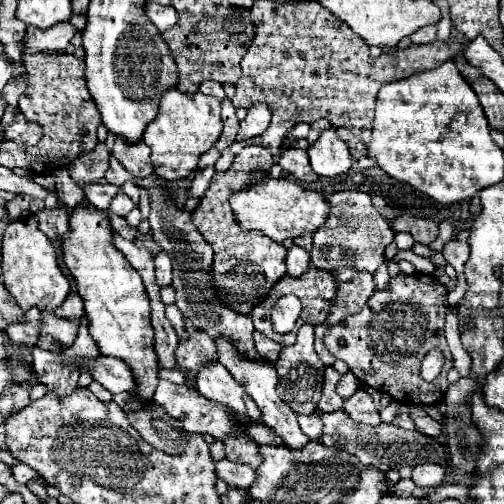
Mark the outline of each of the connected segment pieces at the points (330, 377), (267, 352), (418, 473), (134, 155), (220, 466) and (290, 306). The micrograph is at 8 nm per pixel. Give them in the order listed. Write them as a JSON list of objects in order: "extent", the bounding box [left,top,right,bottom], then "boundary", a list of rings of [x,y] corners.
[{"extent":[318,366,344,412],"boundary":[[[332,366],[326,368],[326,378],[324,378],[324,390],[322,390],[322,398],[318,404],[320,412],[336,412],[344,408],[344,400],[336,394],[336,382],[340,380],[342,374],[338,374],[336,370],[332,370]]]},{"extent":[254,332,282,362],"boundary":[[[254,332],[254,344],[256,344],[256,350],[262,354],[262,356],[268,356],[270,362],[276,362],[276,356],[280,354],[282,346],[274,340],[268,340],[264,334],[260,332]]]},{"extent":[412,464,446,488],"boundary":[[[418,464],[412,468],[412,480],[416,486],[424,486],[424,488],[432,488],[432,486],[440,486],[444,482],[446,470],[440,464]]]},{"extent":[112,136,154,176],"boundary":[[[118,136],[112,148],[112,154],[116,154],[122,166],[130,170],[134,176],[150,176],[154,172],[150,164],[150,148],[144,144],[144,140],[136,144],[128,144],[122,136]]]},{"extent":[216,460,256,488],"boundary":[[[218,460],[216,462],[216,476],[222,478],[224,482],[228,482],[230,486],[236,488],[248,488],[248,484],[252,484],[256,472],[244,464],[232,464],[230,460]]]},{"extent":[270,294,302,334],"boundary":[[[286,294],[280,300],[276,300],[276,304],[272,306],[272,314],[270,314],[274,332],[278,332],[278,334],[292,332],[296,326],[296,320],[300,316],[300,310],[302,310],[300,300],[294,294]]]}]

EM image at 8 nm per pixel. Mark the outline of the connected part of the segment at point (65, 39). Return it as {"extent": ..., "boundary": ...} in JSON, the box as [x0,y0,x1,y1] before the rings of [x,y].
{"extent":[20,24,74,54],"boundary":[[[56,24],[56,28],[48,28],[48,32],[40,32],[40,28],[26,28],[26,36],[20,42],[24,54],[38,54],[38,52],[64,52],[74,36],[74,26]]]}

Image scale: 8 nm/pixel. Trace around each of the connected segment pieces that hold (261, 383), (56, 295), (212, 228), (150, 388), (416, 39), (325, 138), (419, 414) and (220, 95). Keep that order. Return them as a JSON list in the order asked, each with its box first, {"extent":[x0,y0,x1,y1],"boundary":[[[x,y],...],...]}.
[{"extent":[216,340,310,450],"boundary":[[[216,340],[216,346],[218,346],[218,356],[220,356],[220,364],[228,368],[228,372],[236,378],[236,382],[240,382],[244,386],[244,390],[252,396],[252,400],[258,404],[258,408],[262,410],[264,414],[264,422],[284,440],[284,446],[286,448],[292,448],[292,450],[302,450],[304,444],[310,442],[308,436],[302,434],[300,426],[298,426],[298,420],[296,420],[296,412],[292,412],[282,400],[280,396],[276,394],[276,382],[278,382],[278,376],[276,376],[276,370],[272,364],[248,364],[248,360],[240,360],[236,356],[236,348],[232,348],[230,344],[224,344],[224,340]]]},{"extent":[2,216,70,312],"boundary":[[[34,216],[20,218],[6,226],[2,236],[2,276],[6,290],[14,296],[16,304],[24,312],[30,308],[54,312],[70,292],[70,282],[58,266],[52,242],[36,228]]]},{"extent":[192,146,286,314],"boundary":[[[244,146],[242,152],[236,156],[234,164],[224,174],[216,172],[212,176],[204,198],[192,214],[196,228],[202,232],[202,236],[214,250],[212,276],[220,300],[224,300],[228,308],[244,314],[248,314],[256,304],[260,304],[260,300],[264,300],[270,288],[286,274],[286,248],[274,240],[268,240],[268,236],[262,236],[262,232],[240,232],[240,228],[236,228],[228,196],[232,196],[232,192],[238,192],[246,184],[258,182],[256,178],[252,178],[252,172],[256,168],[270,168],[272,164],[272,154],[266,148]]]},{"extent":[60,200,160,406],"boundary":[[[84,200],[70,212],[68,226],[70,226],[68,232],[60,236],[62,258],[64,258],[64,264],[70,270],[72,278],[76,280],[78,294],[84,300],[84,314],[88,318],[90,336],[98,344],[98,350],[102,356],[116,356],[128,364],[128,368],[132,370],[134,382],[136,382],[132,396],[140,404],[148,406],[148,404],[152,404],[152,396],[154,396],[154,390],[160,380],[158,378],[160,366],[158,366],[158,358],[154,352],[154,332],[152,332],[152,324],[150,324],[150,300],[148,300],[146,288],[140,280],[140,274],[128,264],[128,260],[124,260],[124,254],[114,246],[108,210],[96,210],[90,206],[88,200]]]},{"extent":[410,26,436,44],"boundary":[[[428,26],[428,28],[420,28],[420,32],[414,32],[410,36],[412,44],[432,44],[436,40],[436,26]]]},{"extent":[308,130,352,176],"boundary":[[[324,130],[316,142],[310,144],[308,148],[308,158],[310,166],[318,176],[338,176],[350,170],[352,156],[346,146],[336,136],[336,130]]]},{"extent":[408,406,442,436],"boundary":[[[408,406],[408,408],[410,408],[412,420],[416,422],[416,430],[420,430],[420,432],[426,434],[426,436],[440,436],[442,426],[440,426],[436,420],[432,420],[432,418],[424,412],[422,406]]]},{"extent":[200,82,226,102],"boundary":[[[204,82],[204,84],[200,84],[200,92],[202,92],[202,94],[210,94],[210,96],[218,98],[220,102],[226,98],[226,96],[224,96],[224,88],[222,88],[218,82]]]}]

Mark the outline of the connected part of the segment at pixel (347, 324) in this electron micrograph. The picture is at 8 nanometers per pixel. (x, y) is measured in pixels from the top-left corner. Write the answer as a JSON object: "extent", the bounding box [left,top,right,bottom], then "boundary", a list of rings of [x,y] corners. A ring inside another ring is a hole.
{"extent":[324,274,458,406],"boundary":[[[396,274],[394,278],[388,280],[388,286],[384,290],[376,290],[366,306],[354,314],[354,316],[348,316],[344,318],[342,322],[334,327],[328,328],[324,332],[324,346],[336,356],[340,358],[342,362],[348,364],[350,372],[366,386],[378,390],[378,392],[384,392],[384,394],[390,394],[396,402],[400,404],[422,404],[422,406],[428,406],[428,404],[438,404],[444,394],[446,394],[446,388],[448,388],[448,382],[446,382],[446,374],[448,370],[452,368],[452,356],[450,356],[450,350],[446,346],[446,338],[444,338],[444,324],[446,324],[446,314],[450,312],[458,312],[458,306],[450,306],[448,304],[448,290],[446,286],[442,286],[434,276],[428,276],[428,274]],[[338,340],[344,340],[344,346],[338,344]],[[432,348],[440,348],[444,354],[446,354],[446,364],[444,364],[444,372],[432,380],[432,382],[426,382],[422,380],[420,376],[420,364],[424,360],[424,356],[432,350]]]}

